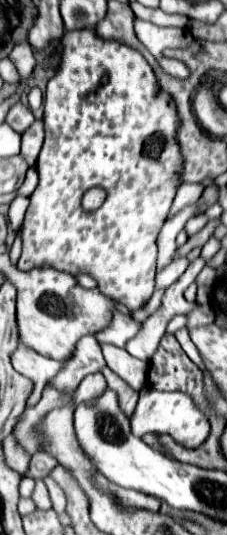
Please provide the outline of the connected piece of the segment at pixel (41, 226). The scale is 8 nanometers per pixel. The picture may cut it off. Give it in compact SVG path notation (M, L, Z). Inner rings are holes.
M66 31L62 45L64 45L62 63L60 63L56 75L48 81L46 93L44 93L46 139L44 139L44 147L36 161L36 171L40 175L40 183L38 183L36 191L30 195L30 205L28 205L24 227L22 227L22 257L18 261L18 269L28 271L42 263L50 263L54 269L68 271L72 275L88 273L90 277L96 279L98 289L104 295L108 295L108 297L120 301L122 305L126 305L128 309L136 311L136 309L142 309L154 293L156 261L158 261L158 243L156 241L158 241L162 225L168 219L176 187L180 185L180 179L176 179L176 171L180 171L180 147L176 143L176 123L178 123L176 105L172 103L172 97L168 93L160 91L160 85L158 85L158 79L156 79L152 67L146 63L146 59L138 51L124 47L122 43L116 43L116 41L104 41L104 39L96 37L94 31ZM92 187L102 187L108 195L100 209L86 211L86 209L82 209L82 195L84 195L84 191L88 191Z

